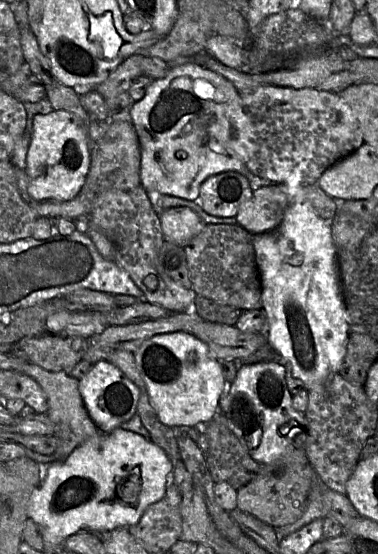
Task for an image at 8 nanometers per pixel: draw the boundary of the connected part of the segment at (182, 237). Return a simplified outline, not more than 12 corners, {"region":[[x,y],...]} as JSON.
{"region":[[184,206],[159,215],[164,240],[184,247],[206,226]]}

